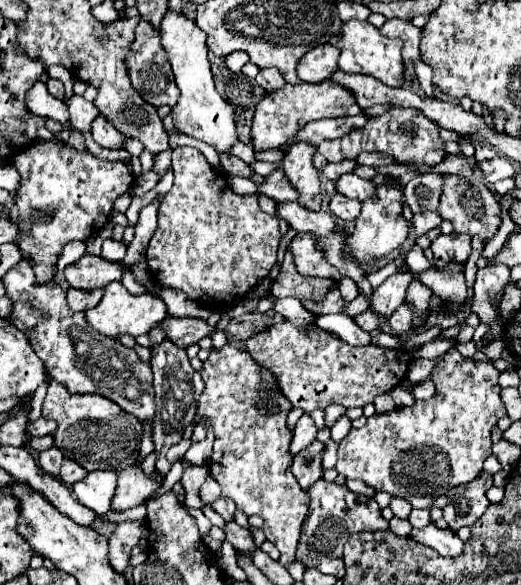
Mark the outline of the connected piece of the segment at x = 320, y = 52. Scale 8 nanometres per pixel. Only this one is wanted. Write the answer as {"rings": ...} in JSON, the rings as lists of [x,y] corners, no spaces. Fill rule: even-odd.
{"rings":[[[320,44],[306,52],[298,64],[298,78],[302,82],[324,82],[330,78],[330,74],[336,70],[336,60],[340,52],[332,44]]]}

